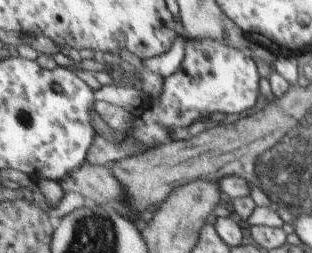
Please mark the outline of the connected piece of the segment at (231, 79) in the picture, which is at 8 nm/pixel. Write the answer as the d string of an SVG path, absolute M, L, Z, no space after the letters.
M186 40L182 63L177 72L164 78L162 94L154 102L144 102L133 112L134 126L129 136L142 146L158 147L172 141L170 130L187 128L196 120L209 120L213 112L227 115L253 109L259 95L260 74L248 52L216 40Z

